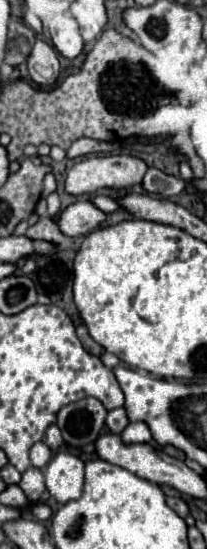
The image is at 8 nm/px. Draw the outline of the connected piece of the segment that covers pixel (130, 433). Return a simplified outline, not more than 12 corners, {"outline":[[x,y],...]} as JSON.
{"outline":[[129,423],[121,441],[149,443],[151,431],[145,423]]}

